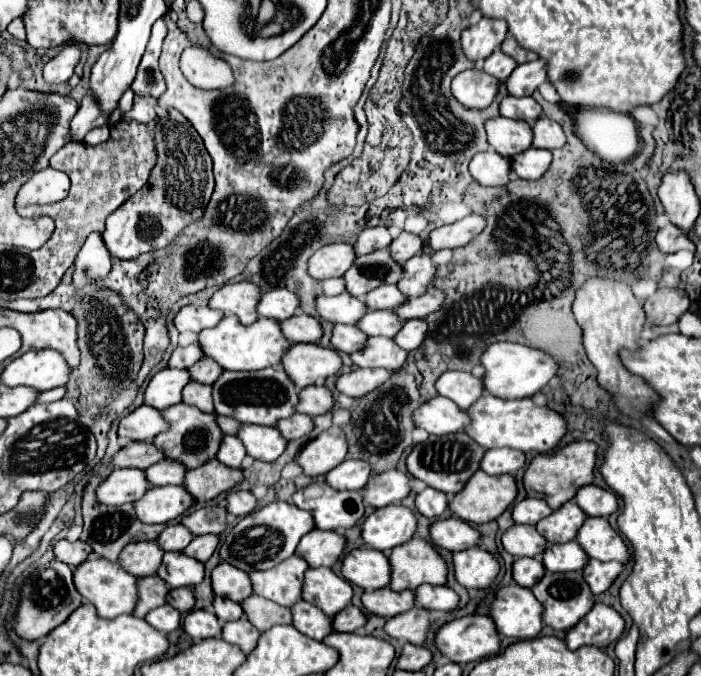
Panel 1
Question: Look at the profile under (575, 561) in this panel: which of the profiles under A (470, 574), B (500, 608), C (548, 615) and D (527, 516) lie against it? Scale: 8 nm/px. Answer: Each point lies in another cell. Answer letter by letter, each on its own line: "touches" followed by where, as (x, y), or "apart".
A: apart
B: apart
C: touches (564, 571)
D: apart

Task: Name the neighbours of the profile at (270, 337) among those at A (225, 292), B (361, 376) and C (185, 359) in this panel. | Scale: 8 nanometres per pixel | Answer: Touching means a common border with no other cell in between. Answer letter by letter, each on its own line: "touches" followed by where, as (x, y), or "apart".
A: touches (240, 321)
B: apart
C: touches (201, 348)

